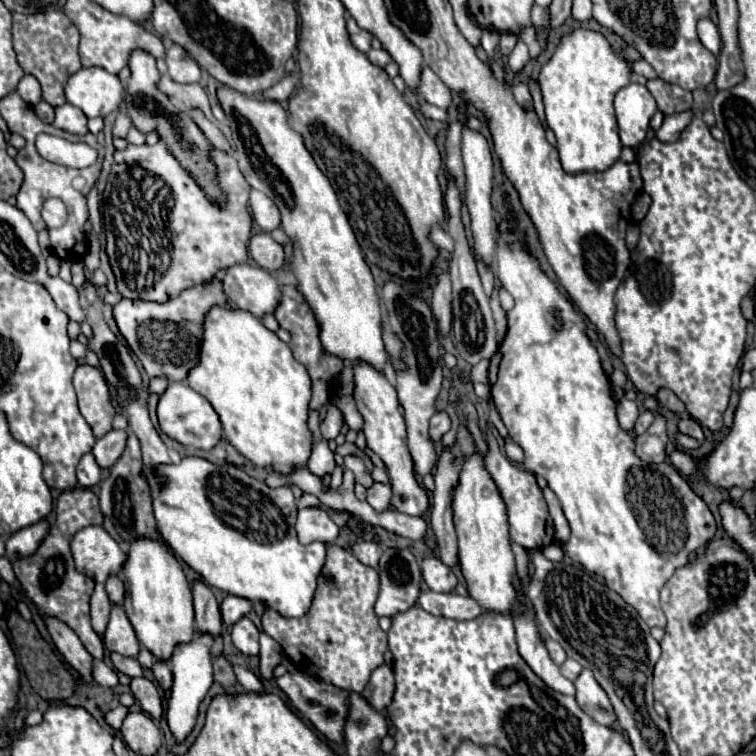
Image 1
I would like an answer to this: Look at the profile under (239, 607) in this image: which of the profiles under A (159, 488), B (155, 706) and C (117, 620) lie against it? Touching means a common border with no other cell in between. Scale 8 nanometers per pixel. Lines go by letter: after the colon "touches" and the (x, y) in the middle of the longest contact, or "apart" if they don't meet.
A: touches (242, 597)
B: apart
C: apart

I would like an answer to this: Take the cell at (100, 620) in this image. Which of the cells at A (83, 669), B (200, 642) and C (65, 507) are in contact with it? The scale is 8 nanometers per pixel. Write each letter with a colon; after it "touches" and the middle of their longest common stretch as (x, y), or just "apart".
A: apart
B: apart
C: touches (90, 613)

